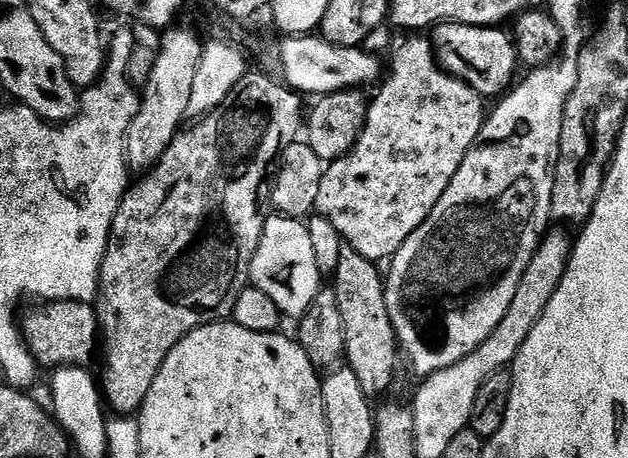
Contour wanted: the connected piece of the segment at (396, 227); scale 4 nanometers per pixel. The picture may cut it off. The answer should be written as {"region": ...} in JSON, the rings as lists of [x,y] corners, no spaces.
{"region":[[[410,34],[406,41],[394,52],[394,58],[381,81],[382,89],[378,97],[370,100],[370,114],[366,126],[354,151],[337,157],[334,164],[322,174],[322,185],[318,191],[321,211],[326,214],[339,212],[342,215],[341,227],[359,236],[366,244],[378,248],[382,256],[389,252],[397,253],[413,234],[432,214],[432,210],[456,178],[456,172],[466,155],[478,143],[482,126],[488,115],[488,104],[473,83],[465,84],[454,76],[449,76],[438,65],[434,48],[422,34]]]}

